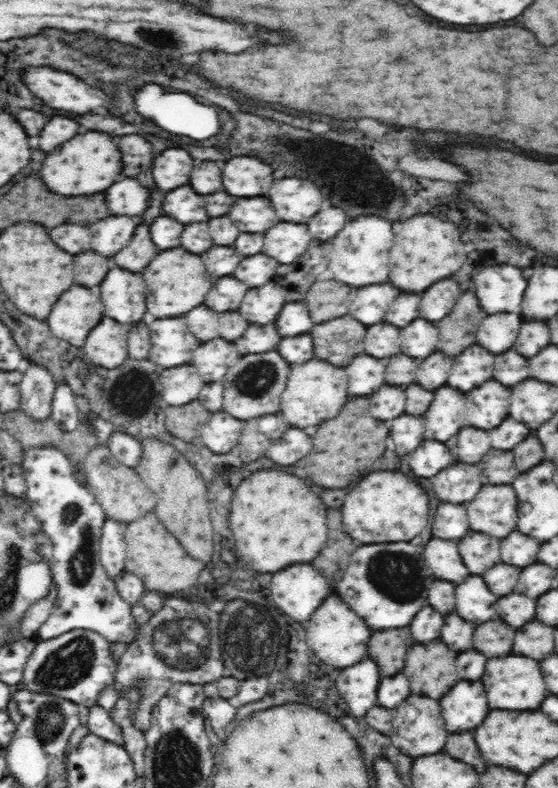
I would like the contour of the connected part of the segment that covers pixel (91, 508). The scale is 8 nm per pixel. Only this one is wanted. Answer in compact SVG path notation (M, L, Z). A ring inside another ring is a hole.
M30 447L23 454L21 467L24 470L23 476L27 484L26 499L40 523L40 528L53 544L50 558L52 558L52 577L57 587L57 597L48 621L39 629L38 639L51 639L70 630L82 629L100 633L110 644L112 642L124 642L128 645L136 637L132 605L120 597L115 582L110 580L100 561L101 530L106 518L108 518L102 505L88 490L88 487L83 486L74 477L72 463L63 451L56 449L56 447Z

